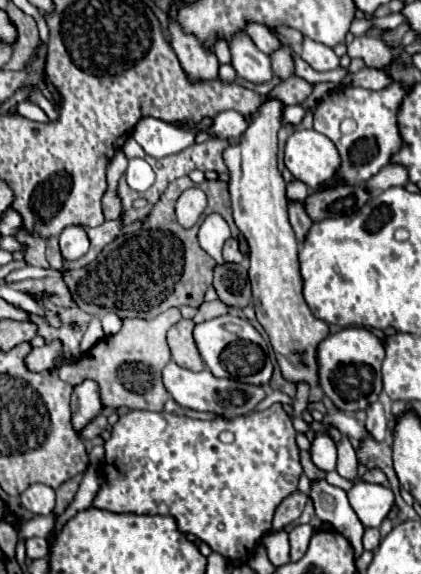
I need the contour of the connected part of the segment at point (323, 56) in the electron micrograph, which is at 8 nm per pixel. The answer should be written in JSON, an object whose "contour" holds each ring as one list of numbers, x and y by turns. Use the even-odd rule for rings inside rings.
{"contour":[[304,37,300,57,306,63,310,63,310,67,316,69,316,71,330,71,330,69,336,69,340,65,338,55,330,47,326,47,322,43,316,43,316,41,308,39,308,37]]}

